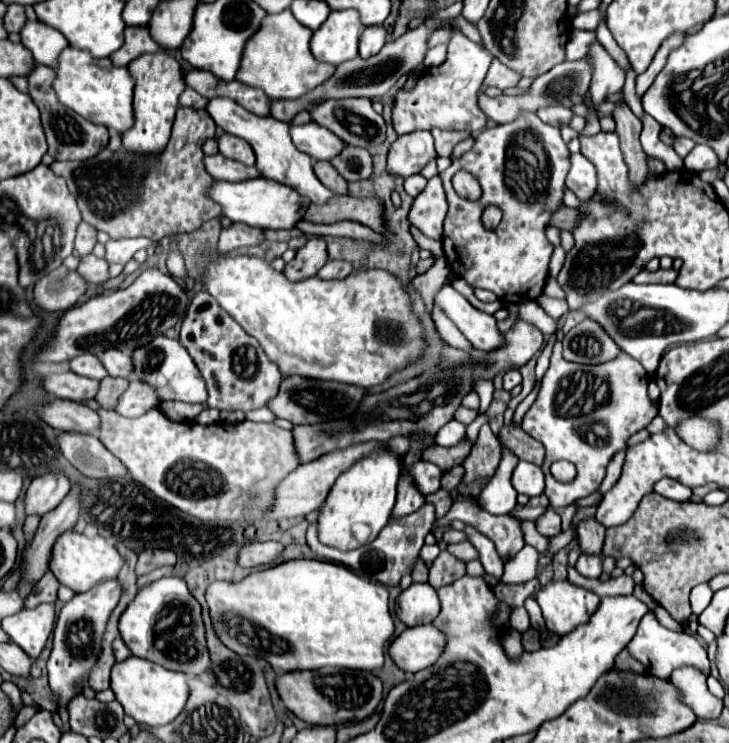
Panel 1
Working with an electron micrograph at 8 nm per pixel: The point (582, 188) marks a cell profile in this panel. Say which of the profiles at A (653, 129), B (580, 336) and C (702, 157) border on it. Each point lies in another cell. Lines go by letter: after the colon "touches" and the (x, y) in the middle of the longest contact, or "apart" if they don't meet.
A: apart
B: apart
C: apart

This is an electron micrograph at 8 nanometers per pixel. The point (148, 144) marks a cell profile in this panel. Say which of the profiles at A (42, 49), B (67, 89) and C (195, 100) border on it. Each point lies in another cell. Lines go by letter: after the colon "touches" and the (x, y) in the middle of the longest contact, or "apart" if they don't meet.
A: apart
B: touches (132, 100)
C: touches (180, 96)

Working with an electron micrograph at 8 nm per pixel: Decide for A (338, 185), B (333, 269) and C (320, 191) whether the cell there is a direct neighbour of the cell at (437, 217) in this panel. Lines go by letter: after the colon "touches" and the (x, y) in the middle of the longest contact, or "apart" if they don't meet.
A: apart
B: apart
C: apart

